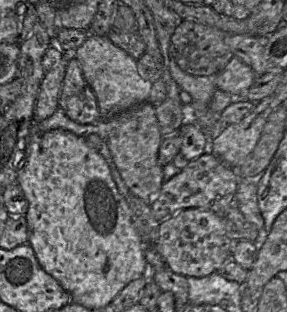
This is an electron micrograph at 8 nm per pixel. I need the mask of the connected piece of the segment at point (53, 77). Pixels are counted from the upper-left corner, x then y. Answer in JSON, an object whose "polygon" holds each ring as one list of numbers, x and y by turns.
{"polygon":[[64,53,61,62,46,72,34,109,34,122,49,118,59,108,59,99,67,65,73,57,75,57,75,53]]}

